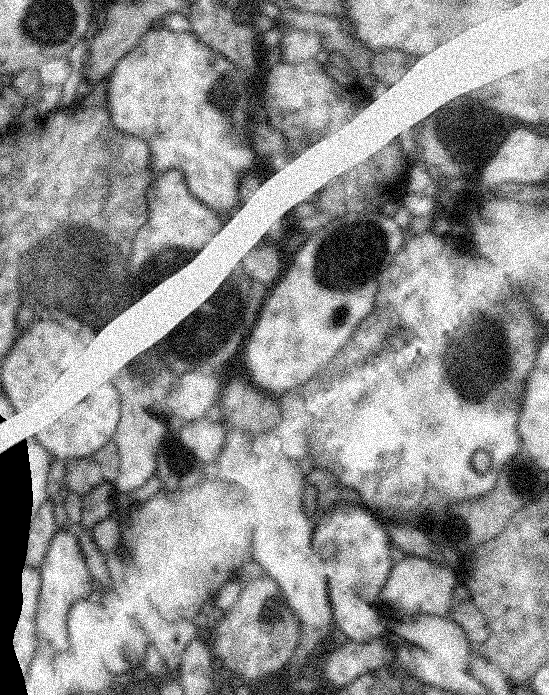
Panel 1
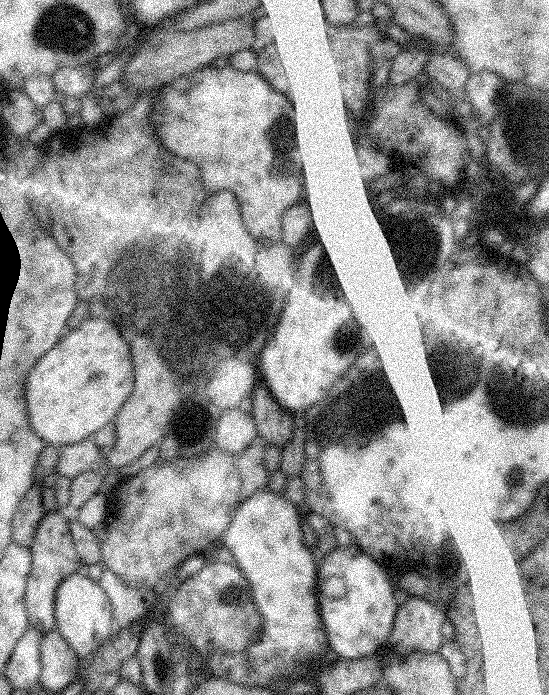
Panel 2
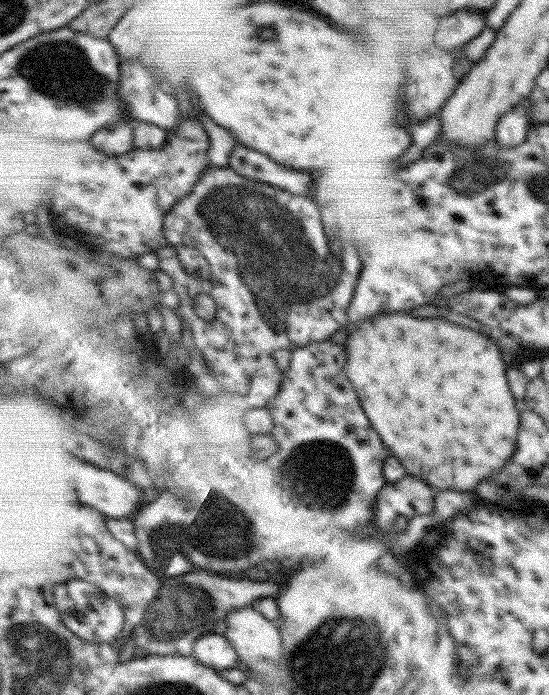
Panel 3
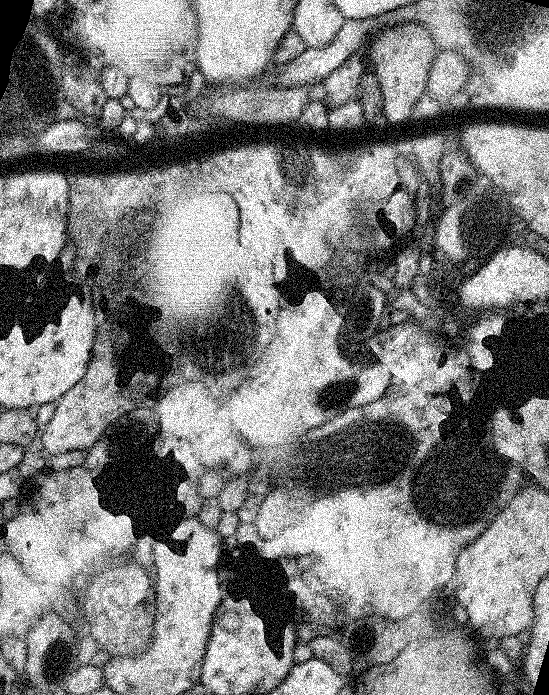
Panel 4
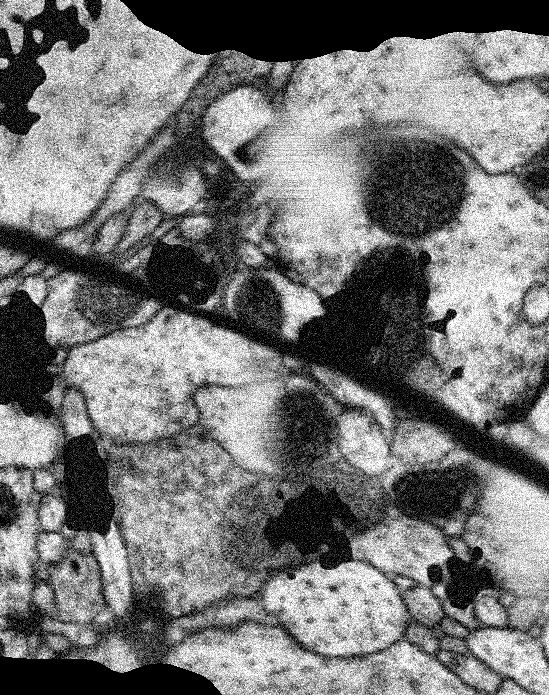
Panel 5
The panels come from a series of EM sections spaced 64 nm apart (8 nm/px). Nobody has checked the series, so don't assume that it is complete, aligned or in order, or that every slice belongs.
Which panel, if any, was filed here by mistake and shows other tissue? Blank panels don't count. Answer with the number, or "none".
3

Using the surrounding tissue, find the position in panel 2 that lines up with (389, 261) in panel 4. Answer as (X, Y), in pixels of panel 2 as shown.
(443, 190)

